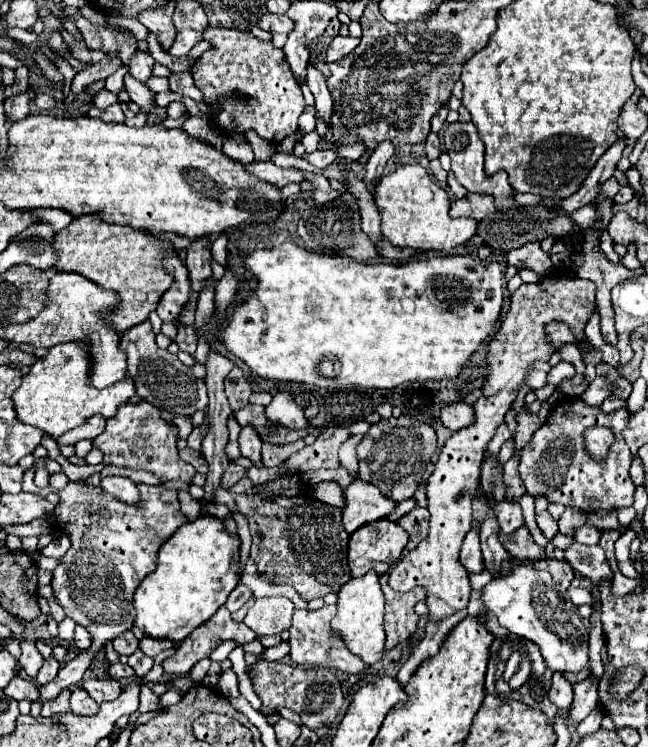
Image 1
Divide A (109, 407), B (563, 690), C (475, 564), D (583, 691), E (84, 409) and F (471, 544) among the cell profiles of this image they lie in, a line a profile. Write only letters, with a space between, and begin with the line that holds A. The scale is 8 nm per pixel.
A E
B
C F
D

